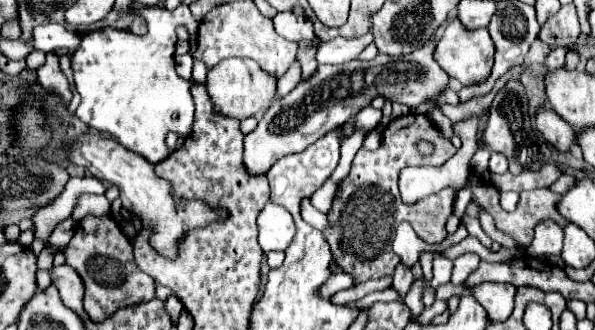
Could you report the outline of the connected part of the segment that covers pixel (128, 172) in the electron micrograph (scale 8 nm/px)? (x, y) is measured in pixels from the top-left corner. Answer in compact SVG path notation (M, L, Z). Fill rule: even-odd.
M82 135L72 147L70 147L70 161L76 165L82 165L90 169L90 173L100 179L116 185L120 189L120 201L122 205L140 219L142 227L148 227L152 231L150 245L154 251L158 251L164 257L176 259L180 251L180 239L198 227L210 225L222 217L226 217L224 209L208 207L204 201L190 201L190 199L176 199L172 195L172 185L166 179L160 179L154 173L154 163L148 163L142 155L136 155L134 151L128 151L126 147L120 147L112 137L100 137L100 135Z

